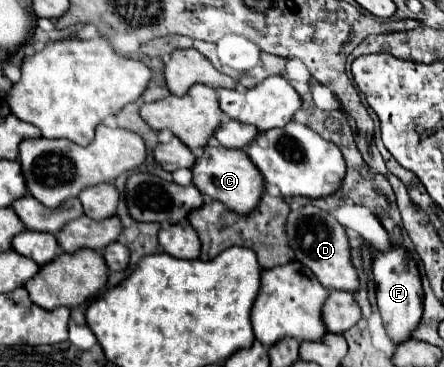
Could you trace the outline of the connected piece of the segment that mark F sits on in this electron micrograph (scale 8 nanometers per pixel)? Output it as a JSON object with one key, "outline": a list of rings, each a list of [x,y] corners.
{"outline":[[[399,246],[391,248],[389,252],[379,252],[373,258],[373,278],[377,286],[377,304],[383,318],[383,326],[387,336],[393,340],[395,346],[409,340],[413,330],[417,330],[421,318],[423,318],[423,286],[421,276],[411,260],[411,256]]]}

